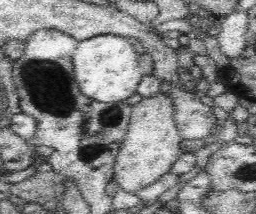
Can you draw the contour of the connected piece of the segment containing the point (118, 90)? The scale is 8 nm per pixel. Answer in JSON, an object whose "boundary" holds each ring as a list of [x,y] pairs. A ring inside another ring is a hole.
{"boundary":[[[112,34],[98,35],[77,45],[72,58],[75,81],[81,93],[95,101],[103,104],[124,102],[137,93],[143,77],[139,57],[126,38]]]}

